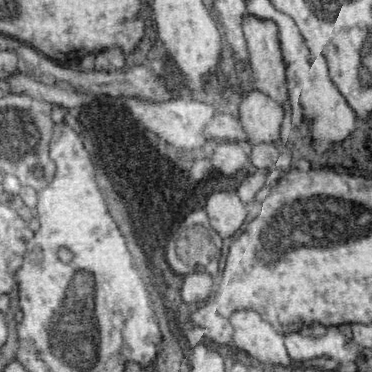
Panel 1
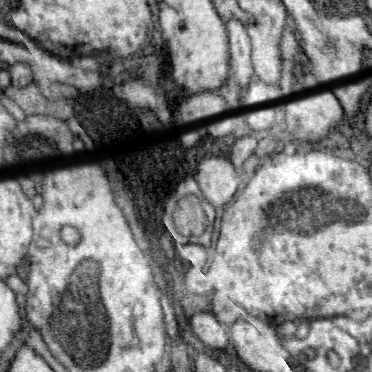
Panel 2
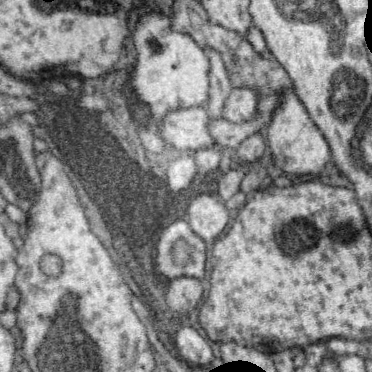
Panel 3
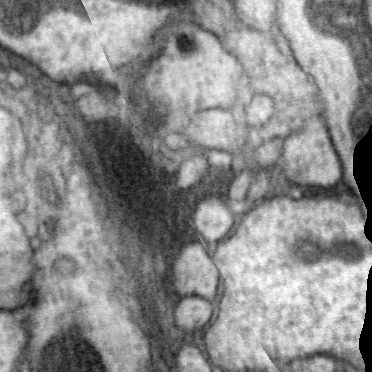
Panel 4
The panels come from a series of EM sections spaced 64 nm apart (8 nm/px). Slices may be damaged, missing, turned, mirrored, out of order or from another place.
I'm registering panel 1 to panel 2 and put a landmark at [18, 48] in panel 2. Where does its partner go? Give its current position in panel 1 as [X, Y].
[4, 36]

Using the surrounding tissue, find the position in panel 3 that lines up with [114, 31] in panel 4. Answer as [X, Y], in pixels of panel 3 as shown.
[86, 44]

